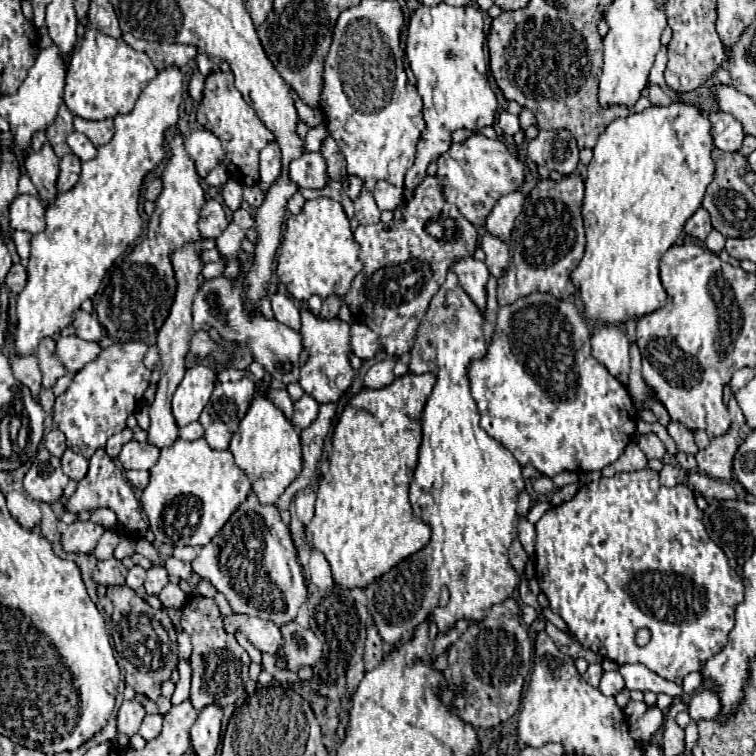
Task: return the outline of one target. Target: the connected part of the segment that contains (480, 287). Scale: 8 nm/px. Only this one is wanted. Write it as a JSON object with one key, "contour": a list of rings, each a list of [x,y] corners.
{"contour":[[[468,255],[468,257],[458,257],[450,269],[458,275],[462,289],[484,311],[484,307],[486,307],[486,281],[490,275],[486,265],[478,259],[474,259],[472,255]]]}

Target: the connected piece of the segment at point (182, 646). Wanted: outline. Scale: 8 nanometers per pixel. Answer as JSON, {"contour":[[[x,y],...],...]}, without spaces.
{"contour":[[[174,625],[174,631],[176,631],[176,635],[178,635],[178,651],[180,651],[180,657],[188,657],[188,655],[190,655],[190,649],[192,649],[190,637],[188,637],[178,625]]]}

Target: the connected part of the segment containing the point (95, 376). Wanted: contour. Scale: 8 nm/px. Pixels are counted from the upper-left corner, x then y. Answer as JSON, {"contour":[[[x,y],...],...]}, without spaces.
{"contour":[[[126,341],[126,343],[112,343],[110,347],[102,349],[100,355],[88,363],[86,367],[82,367],[82,371],[78,371],[68,387],[66,393],[62,393],[60,397],[56,397],[54,403],[54,427],[58,427],[64,435],[66,435],[66,445],[74,451],[80,453],[84,457],[92,457],[96,449],[104,447],[108,437],[114,433],[120,433],[126,427],[126,419],[130,413],[136,411],[136,407],[142,401],[144,391],[150,385],[150,369],[144,367],[142,359],[148,351],[148,345],[142,341]]]}

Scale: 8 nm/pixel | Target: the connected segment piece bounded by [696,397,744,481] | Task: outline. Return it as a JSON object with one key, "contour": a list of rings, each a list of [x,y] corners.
{"contour":[[[730,397],[728,409],[730,409],[730,417],[732,417],[730,431],[722,437],[712,439],[712,443],[704,451],[698,451],[698,455],[696,455],[698,469],[710,477],[722,479],[722,481],[734,479],[732,461],[738,451],[738,429],[740,429],[740,425],[744,425],[744,415],[742,415],[740,407],[736,405],[734,397]]]}

